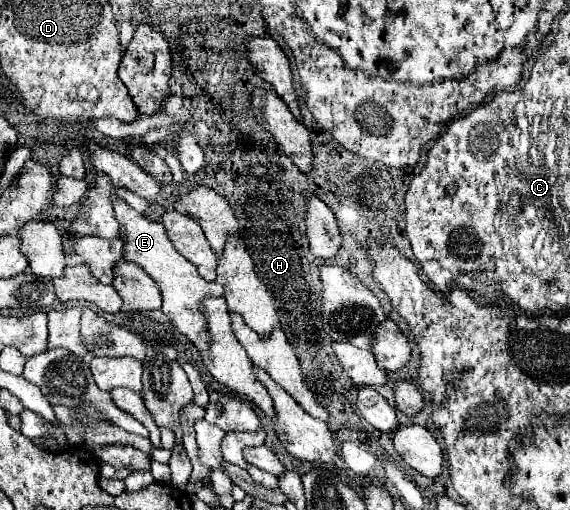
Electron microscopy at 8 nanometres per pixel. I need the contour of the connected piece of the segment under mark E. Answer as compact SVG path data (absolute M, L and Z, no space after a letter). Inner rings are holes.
M113 195L113 213L115 213L115 219L121 225L119 227L121 229L119 239L123 241L123 259L137 263L159 285L161 295L163 295L161 311L173 321L173 325L199 351L209 349L209 335L205 333L205 321L203 321L201 311L199 311L199 301L201 301L201 297L207 297L207 295L223 295L223 287L217 281L207 283L197 273L197 267L175 251L175 247L171 245L171 241L169 241L169 237L167 237L161 223L155 223L149 217L137 213L131 205L127 205L117 195Z

